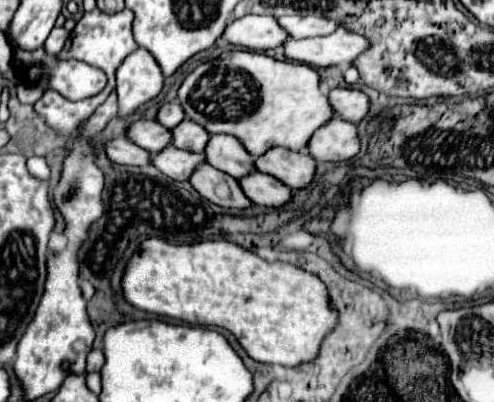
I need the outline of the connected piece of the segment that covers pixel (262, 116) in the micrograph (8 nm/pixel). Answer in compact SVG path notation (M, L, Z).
M238 50L226 52L212 62L200 64L192 74L186 76L178 90L178 98L184 106L184 112L190 120L204 126L210 134L230 134L236 136L244 148L258 158L270 148L282 146L296 152L306 152L310 138L314 132L334 118L334 110L330 106L328 96L320 90L320 74L308 64L276 60L266 54Z

